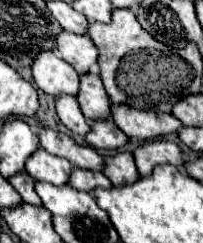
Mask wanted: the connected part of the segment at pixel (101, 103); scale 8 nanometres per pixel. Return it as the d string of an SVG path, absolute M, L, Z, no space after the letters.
M84 73L80 77L80 89L76 101L86 119L108 119L110 117L110 101L102 87L102 79L98 73Z

